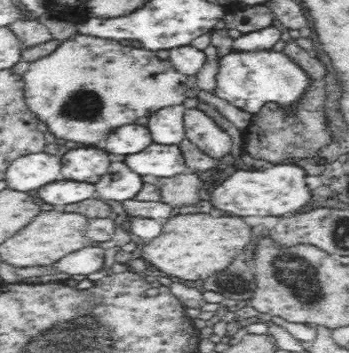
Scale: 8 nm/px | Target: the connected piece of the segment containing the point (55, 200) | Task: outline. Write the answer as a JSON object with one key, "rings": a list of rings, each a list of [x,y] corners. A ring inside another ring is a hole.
{"rings":[[[65,179],[51,183],[51,185],[45,185],[43,189],[38,189],[38,194],[45,203],[51,203],[58,208],[69,203],[98,197],[97,191],[91,183],[65,181]]]}

